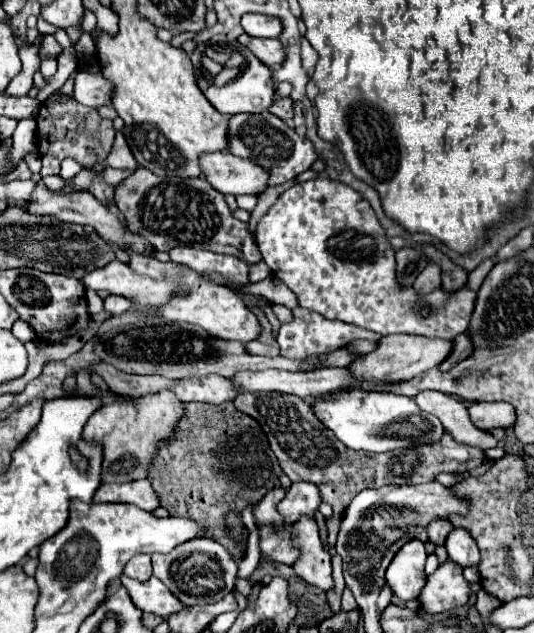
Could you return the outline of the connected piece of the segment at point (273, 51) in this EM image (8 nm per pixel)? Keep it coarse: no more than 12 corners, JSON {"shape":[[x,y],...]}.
{"shape":[[241,35],[245,45],[269,69],[283,63],[277,39]]}

